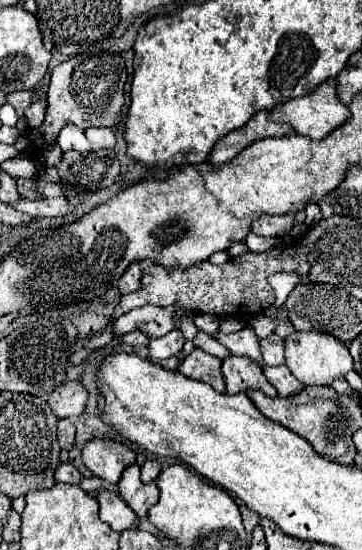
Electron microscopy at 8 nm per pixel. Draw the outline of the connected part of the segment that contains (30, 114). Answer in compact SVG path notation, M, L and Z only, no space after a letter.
M38 87L34 93L38 95L38 99L32 101L30 107L24 113L26 115L26 121L28 121L28 127L42 125L44 115L46 115L46 107L48 107L48 103L46 103L46 87Z

